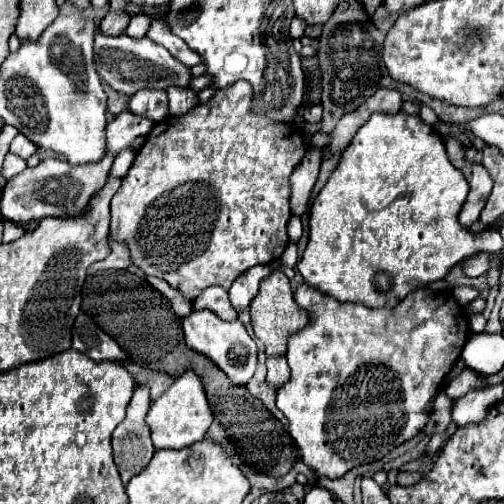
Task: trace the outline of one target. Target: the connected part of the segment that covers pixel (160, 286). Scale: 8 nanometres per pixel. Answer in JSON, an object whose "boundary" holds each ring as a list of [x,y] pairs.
{"boundary":[[[149,276],[149,284],[151,284],[155,290],[159,290],[159,292],[171,302],[173,310],[175,310],[181,318],[185,318],[185,316],[191,314],[191,310],[193,310],[193,302],[187,300],[179,290],[175,290],[173,286],[169,286],[165,280],[161,280],[161,278],[153,278],[153,276]]]}

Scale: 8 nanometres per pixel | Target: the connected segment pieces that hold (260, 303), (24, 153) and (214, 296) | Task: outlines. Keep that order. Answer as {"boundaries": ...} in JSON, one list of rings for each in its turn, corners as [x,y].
{"boundaries":[[[[275,270],[263,284],[261,292],[253,298],[251,304],[251,324],[255,336],[265,344],[267,354],[267,384],[273,388],[281,388],[289,380],[289,366],[287,366],[287,338],[293,332],[299,332],[307,326],[307,312],[297,306],[293,299],[290,280],[283,270]]],[[[17,134],[17,136],[13,138],[13,142],[11,142],[11,152],[15,152],[17,156],[21,156],[21,158],[25,158],[25,160],[27,160],[35,150],[37,150],[37,146],[35,146],[27,136]]],[[[211,286],[195,298],[195,308],[209,308],[223,320],[235,320],[239,312],[229,304],[229,292],[225,288]]]]}

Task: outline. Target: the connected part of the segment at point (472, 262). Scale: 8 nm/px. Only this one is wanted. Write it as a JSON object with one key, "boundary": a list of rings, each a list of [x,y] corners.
{"boundary":[[[479,252],[479,254],[475,254],[473,258],[465,258],[465,260],[461,262],[461,268],[463,268],[463,274],[465,274],[465,276],[477,278],[477,276],[481,276],[489,270],[489,264],[491,264],[491,254]]]}

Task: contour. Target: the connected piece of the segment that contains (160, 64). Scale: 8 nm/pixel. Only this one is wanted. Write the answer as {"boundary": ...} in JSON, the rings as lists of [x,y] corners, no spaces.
{"boundary":[[[95,34],[95,64],[99,66],[99,76],[121,94],[135,94],[141,88],[159,88],[165,90],[169,86],[187,88],[191,74],[189,68],[177,62],[163,46],[147,40],[147,38],[131,38],[127,34],[121,36],[103,36]]]}

